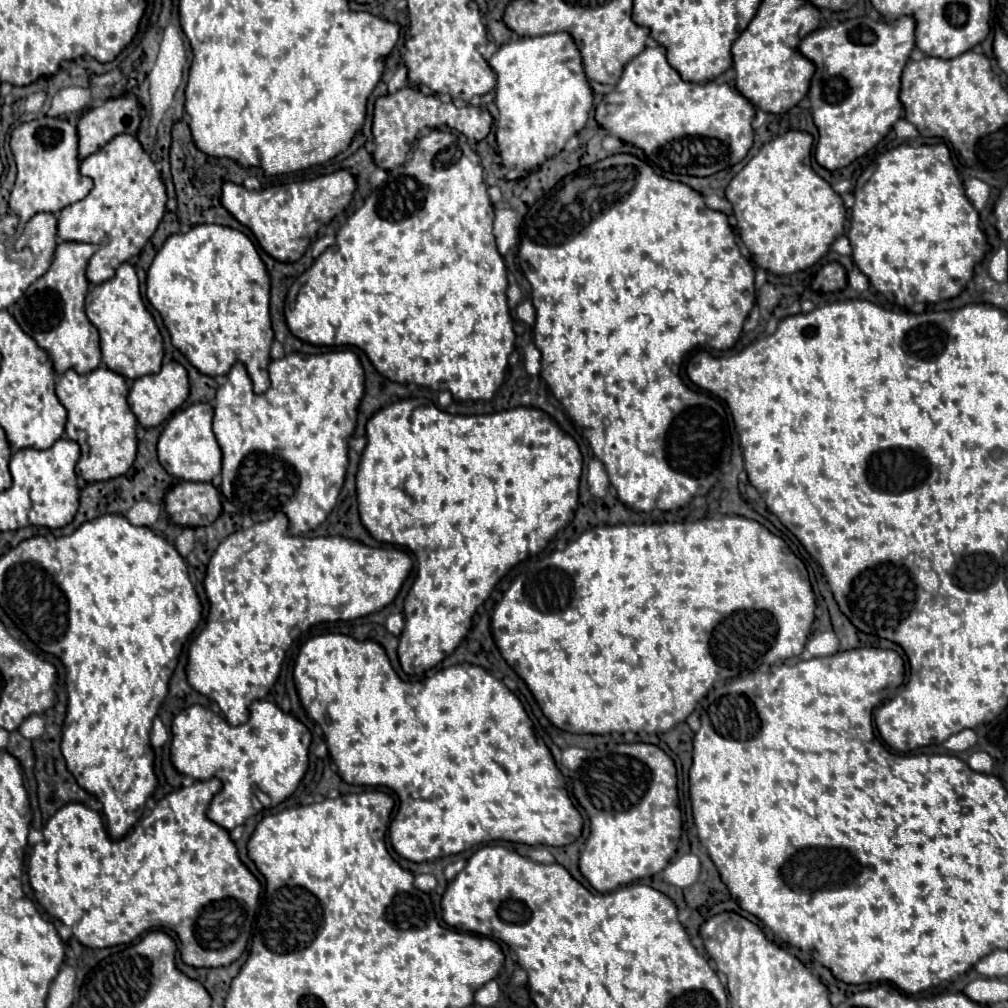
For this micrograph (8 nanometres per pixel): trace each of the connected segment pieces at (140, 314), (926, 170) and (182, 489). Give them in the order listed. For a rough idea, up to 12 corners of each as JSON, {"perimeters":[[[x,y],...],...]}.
{"perimeters":[[[136,270],[92,286],[86,316],[102,362],[134,380],[160,372],[162,334]],[[946,144],[858,178],[854,264],[890,302],[956,298],[990,252]],[[178,482],[166,512],[178,526],[210,526],[222,512],[210,482]]]}

